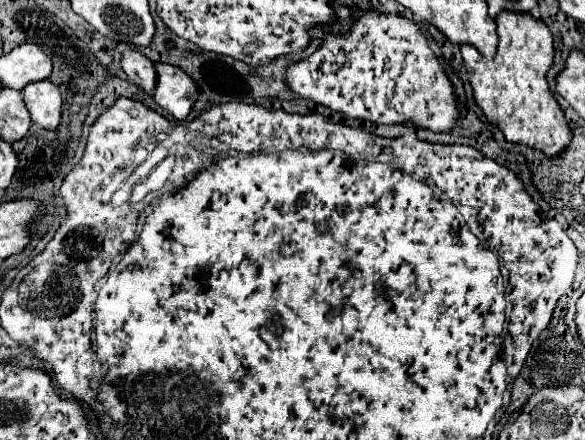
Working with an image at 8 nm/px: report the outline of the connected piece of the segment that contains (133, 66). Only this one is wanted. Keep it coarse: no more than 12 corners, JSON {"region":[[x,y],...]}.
{"region":[[125,50],[121,68],[147,94],[155,68],[137,50]]}

